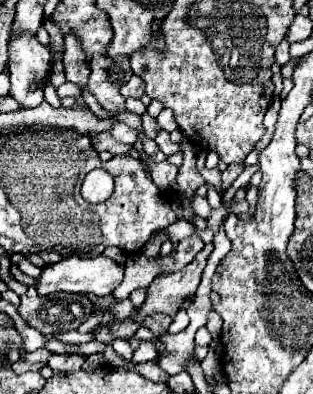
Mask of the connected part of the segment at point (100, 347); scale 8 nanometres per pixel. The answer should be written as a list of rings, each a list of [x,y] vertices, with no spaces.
[[[93,340],[86,344],[75,344],[74,346],[77,348],[78,352],[82,353],[85,356],[89,356],[95,353],[103,354],[107,345]]]

